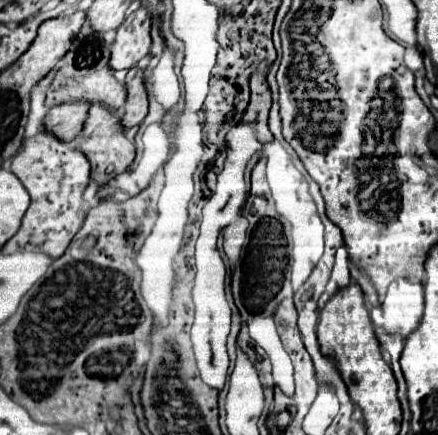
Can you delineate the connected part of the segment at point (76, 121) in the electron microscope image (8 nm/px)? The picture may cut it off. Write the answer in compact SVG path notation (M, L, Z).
M56 105L42 119L42 129L68 143L76 135L80 135L88 107L90 105Z

